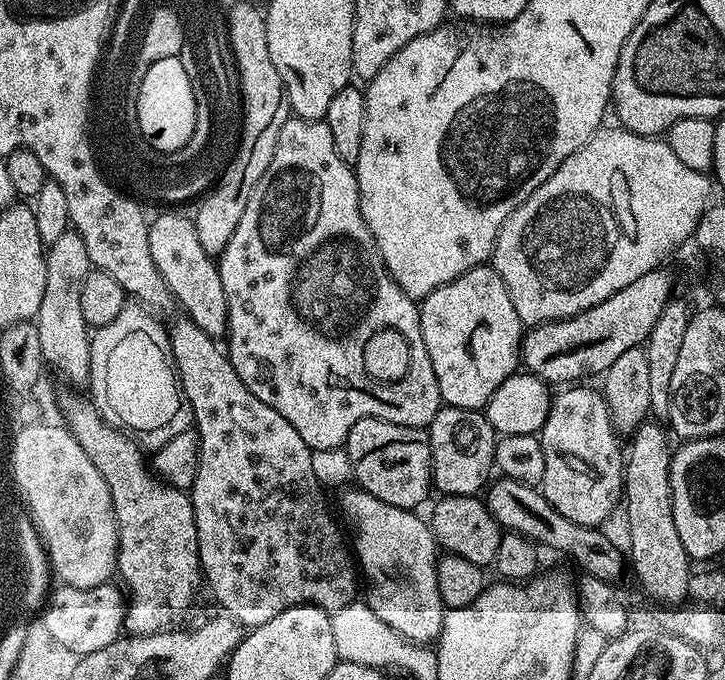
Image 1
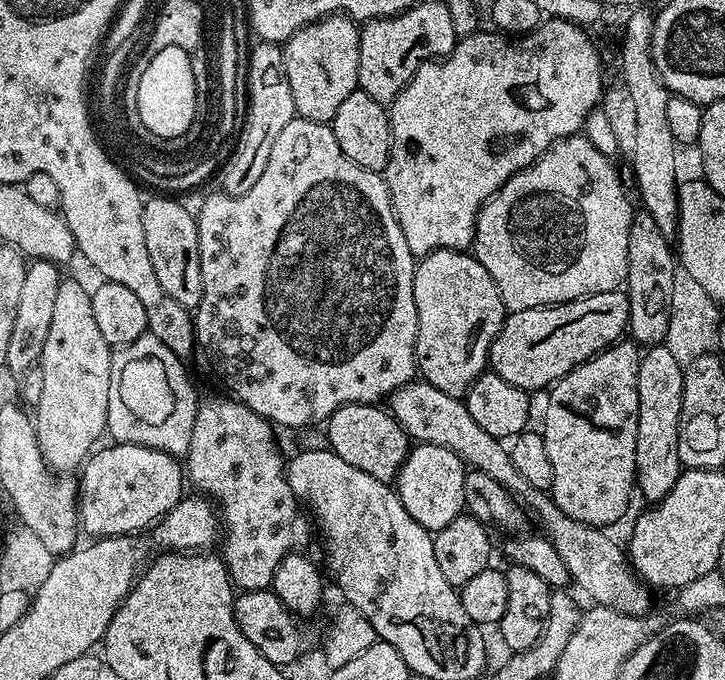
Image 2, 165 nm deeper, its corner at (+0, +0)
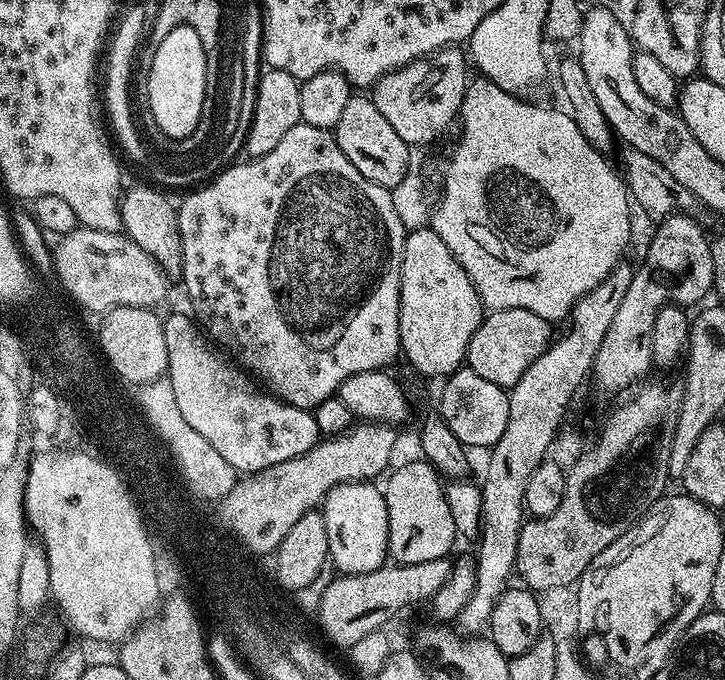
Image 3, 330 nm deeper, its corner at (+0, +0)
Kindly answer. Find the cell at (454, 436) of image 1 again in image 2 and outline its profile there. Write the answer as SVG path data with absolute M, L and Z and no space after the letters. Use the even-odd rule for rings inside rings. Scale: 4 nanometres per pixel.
M417 443L409 451L406 462L394 481L394 491L399 496L402 506L406 506L406 514L418 522L428 532L436 533L442 526L450 526L454 518L465 511L464 506L464 474L466 465L454 450L446 446Z

